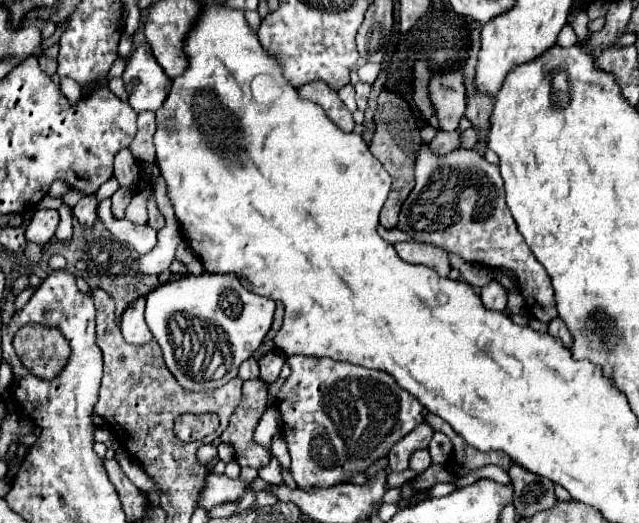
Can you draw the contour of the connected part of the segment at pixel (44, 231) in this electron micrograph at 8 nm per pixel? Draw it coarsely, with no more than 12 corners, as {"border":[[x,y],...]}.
{"border":[[38,209],[26,239],[46,245],[54,237],[58,211]]}

